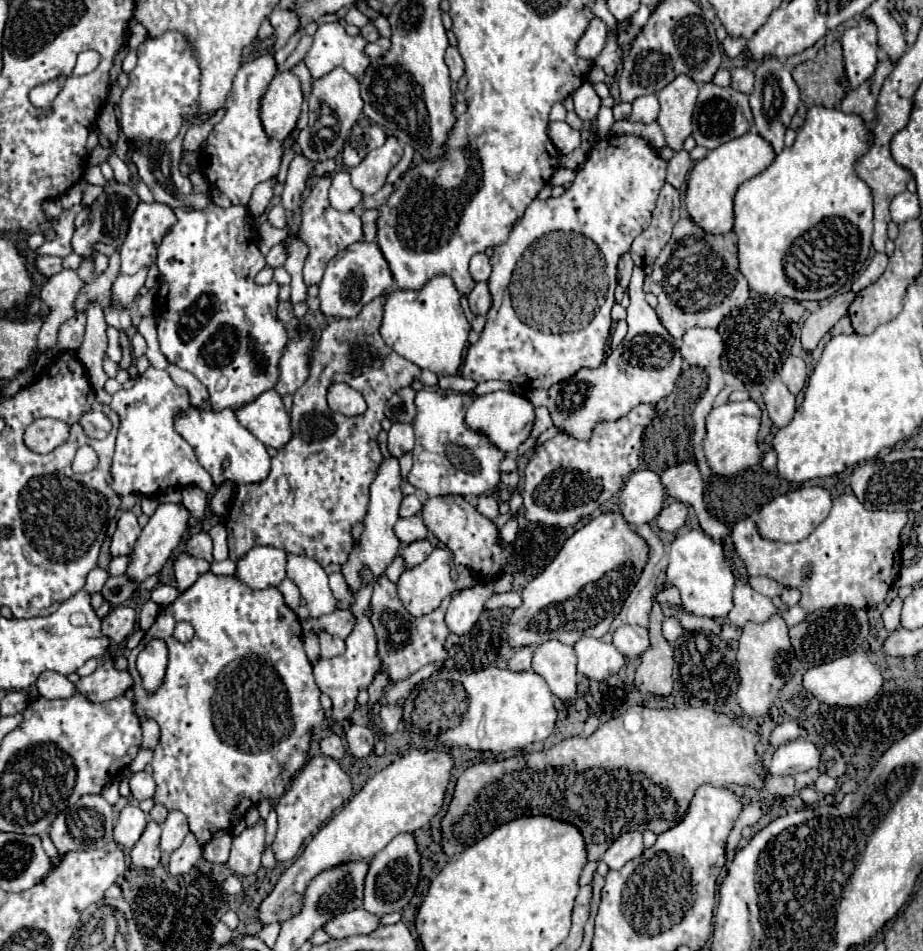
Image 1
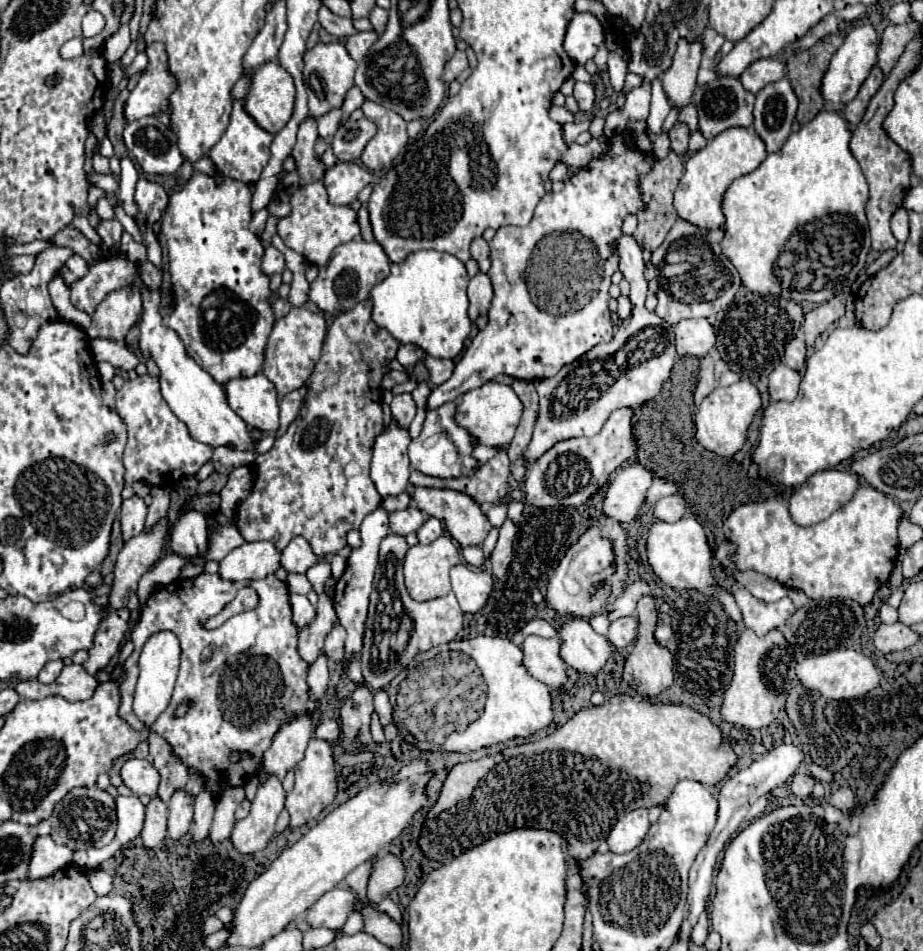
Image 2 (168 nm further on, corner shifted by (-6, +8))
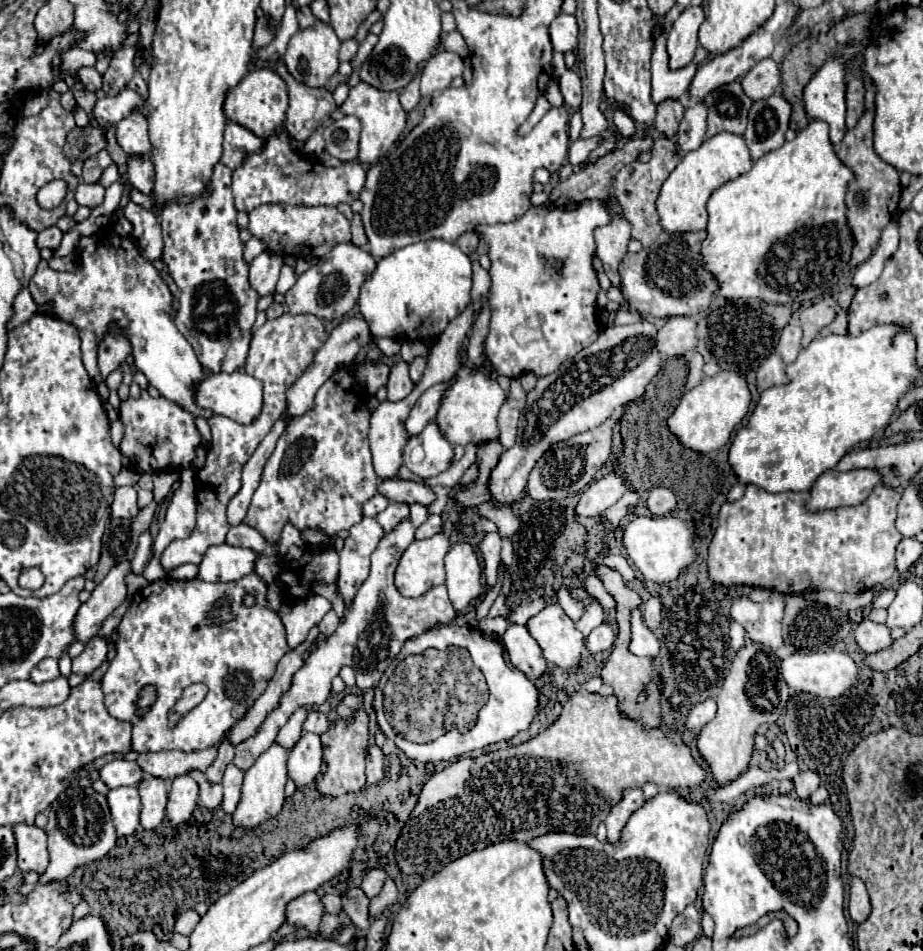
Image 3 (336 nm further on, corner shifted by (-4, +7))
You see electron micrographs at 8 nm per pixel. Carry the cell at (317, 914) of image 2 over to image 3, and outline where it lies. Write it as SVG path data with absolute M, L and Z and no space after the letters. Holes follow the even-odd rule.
M306 892L286 904L286 924L304 926L310 932L318 930L322 914L324 914L324 906L316 892Z

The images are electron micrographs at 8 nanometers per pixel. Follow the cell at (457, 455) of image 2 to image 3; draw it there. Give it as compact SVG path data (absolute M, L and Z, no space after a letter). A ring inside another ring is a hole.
M430 422L418 436L410 436L402 462L420 478L430 478L444 472L452 464L454 448L452 444L436 430L436 422Z

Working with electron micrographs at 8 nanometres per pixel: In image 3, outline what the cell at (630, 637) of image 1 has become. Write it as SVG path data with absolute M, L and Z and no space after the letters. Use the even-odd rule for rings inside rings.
M600 624L596 626L588 636L586 636L586 650L590 654L598 654L598 652L604 652L604 650L610 650L612 648L612 642L614 642L614 628L610 624Z

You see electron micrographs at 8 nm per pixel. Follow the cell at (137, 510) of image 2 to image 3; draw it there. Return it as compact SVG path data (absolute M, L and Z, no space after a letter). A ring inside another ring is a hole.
M118 486L114 490L114 500L110 504L112 518L134 518L138 514L136 504L136 488L134 486Z

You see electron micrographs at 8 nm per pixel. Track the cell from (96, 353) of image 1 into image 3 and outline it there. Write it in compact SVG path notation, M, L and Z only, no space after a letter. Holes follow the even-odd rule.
M50 226L38 234L38 248L54 250L60 246L60 240L62 240L62 232L56 226Z

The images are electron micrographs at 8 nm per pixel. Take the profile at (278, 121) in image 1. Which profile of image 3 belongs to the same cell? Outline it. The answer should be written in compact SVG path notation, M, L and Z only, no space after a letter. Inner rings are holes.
M256 68L226 92L222 110L230 122L248 128L258 138L268 138L268 134L272 134L274 128L284 122L284 114L288 110L288 88L284 86L284 80L270 68Z

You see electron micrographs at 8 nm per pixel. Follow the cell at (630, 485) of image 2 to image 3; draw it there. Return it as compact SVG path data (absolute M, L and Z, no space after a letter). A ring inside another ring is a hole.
M608 474L600 480L594 480L582 492L582 496L576 504L576 514L586 516L586 518L596 518L596 514L600 514L608 506L616 504L616 500L620 500L620 496L624 492L628 492L628 488L626 488L624 480L616 474Z

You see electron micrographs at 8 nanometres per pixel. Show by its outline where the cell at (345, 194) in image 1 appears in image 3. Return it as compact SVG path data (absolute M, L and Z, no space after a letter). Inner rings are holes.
M270 134L260 152L250 152L232 174L232 194L238 212L252 212L262 204L290 204L290 206L336 206L340 202L354 202L364 186L366 172L352 160L338 168L326 168L318 160L310 160L302 152L290 148L290 136Z

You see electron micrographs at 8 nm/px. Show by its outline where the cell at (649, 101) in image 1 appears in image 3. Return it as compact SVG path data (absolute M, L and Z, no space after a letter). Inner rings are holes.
M590 138L590 140L576 140L570 144L570 152L568 152L568 160L574 168L578 168L580 162L584 162L588 158L588 154L600 146L600 138Z

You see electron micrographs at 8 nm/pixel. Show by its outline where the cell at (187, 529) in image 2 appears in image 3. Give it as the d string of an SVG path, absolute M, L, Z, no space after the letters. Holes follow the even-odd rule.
M186 468L180 472L180 488L172 492L172 500L166 510L166 518L160 524L158 536L152 544L152 558L146 564L144 578L154 582L160 578L160 554L166 546L176 538L188 538L196 524L196 484L194 484L194 470Z

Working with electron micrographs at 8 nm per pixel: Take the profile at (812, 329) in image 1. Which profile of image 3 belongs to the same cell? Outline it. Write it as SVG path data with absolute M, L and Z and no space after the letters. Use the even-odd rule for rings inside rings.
M824 296L820 302L816 302L810 308L800 312L800 322L804 328L802 346L808 346L816 338L816 334L834 320L836 308L838 308L836 300L832 296Z

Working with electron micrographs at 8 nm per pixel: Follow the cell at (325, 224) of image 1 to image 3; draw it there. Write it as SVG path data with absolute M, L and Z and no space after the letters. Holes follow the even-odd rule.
M264 204L250 212L250 234L260 238L270 252L276 244L282 244L284 250L314 254L318 258L326 256L332 246L340 242L350 242L350 222L336 210L328 206L288 206L288 204Z

